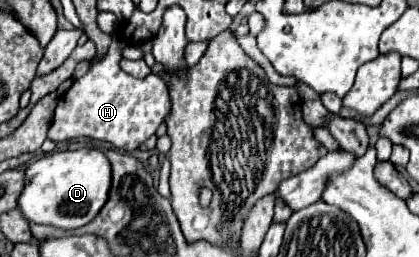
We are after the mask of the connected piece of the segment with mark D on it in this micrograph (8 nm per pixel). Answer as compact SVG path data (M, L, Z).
M79 148L51 152L27 166L27 184L19 196L21 214L35 224L51 224L63 230L75 230L89 224L105 206L111 188L111 162L99 150Z

